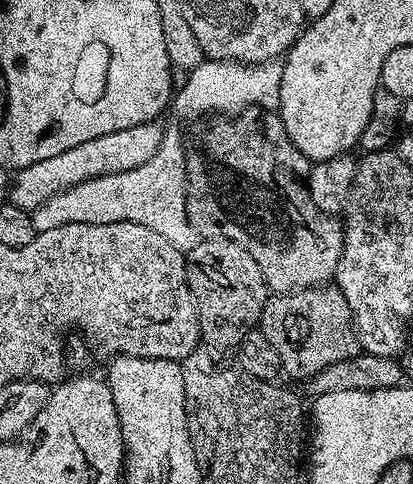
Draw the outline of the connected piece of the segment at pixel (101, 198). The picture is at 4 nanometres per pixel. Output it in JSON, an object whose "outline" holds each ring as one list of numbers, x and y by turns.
{"outline":[[174,122,163,129,160,148,156,155,139,168,128,172,110,173,99,178,89,178,56,196,52,196,37,210,33,211,35,231,60,228,60,224,80,224,95,222,131,222,144,224,152,232,160,232,164,240,176,244,180,251,196,248,200,235,186,219,186,156,184,134,178,123]]}

